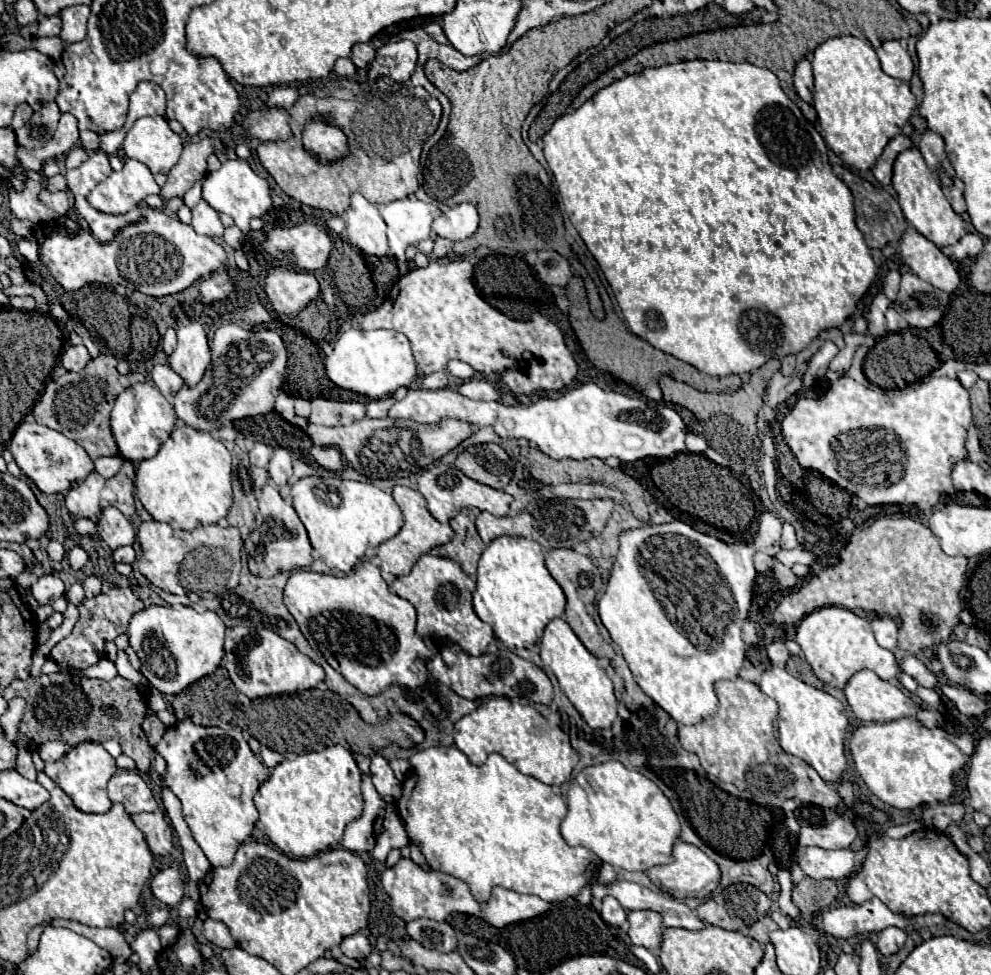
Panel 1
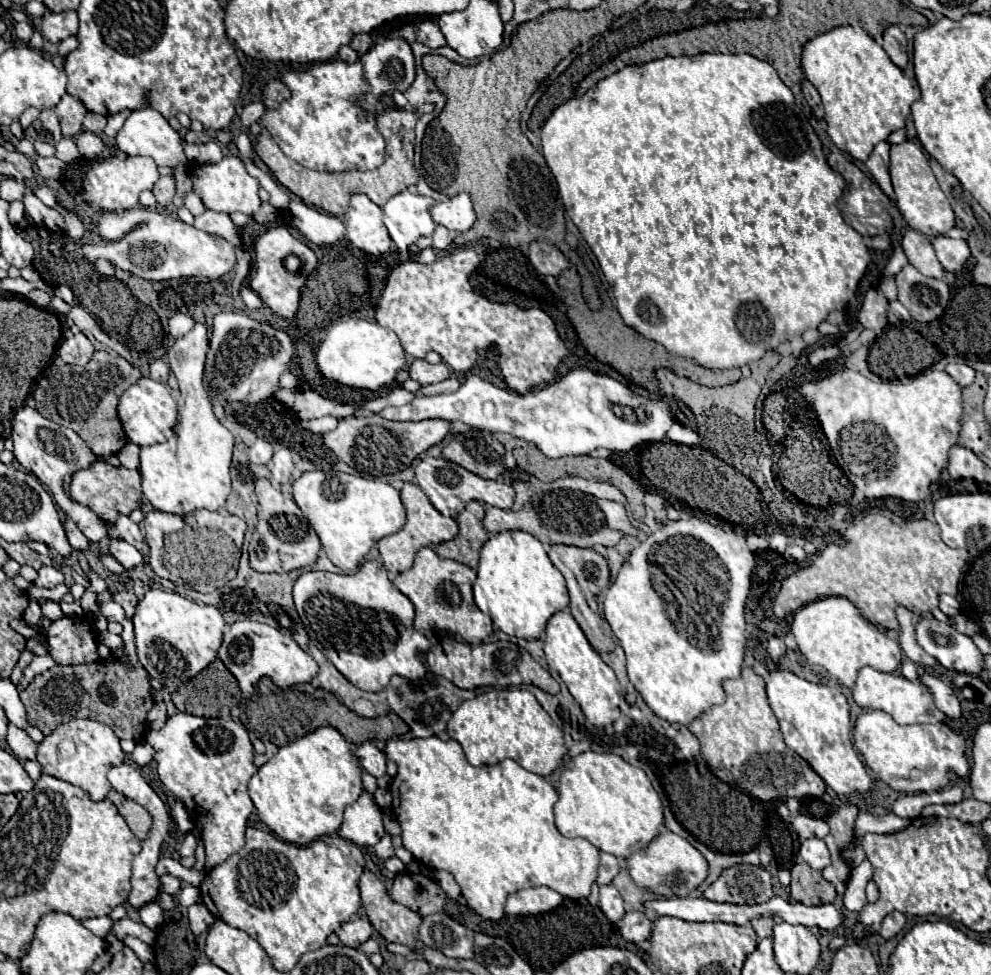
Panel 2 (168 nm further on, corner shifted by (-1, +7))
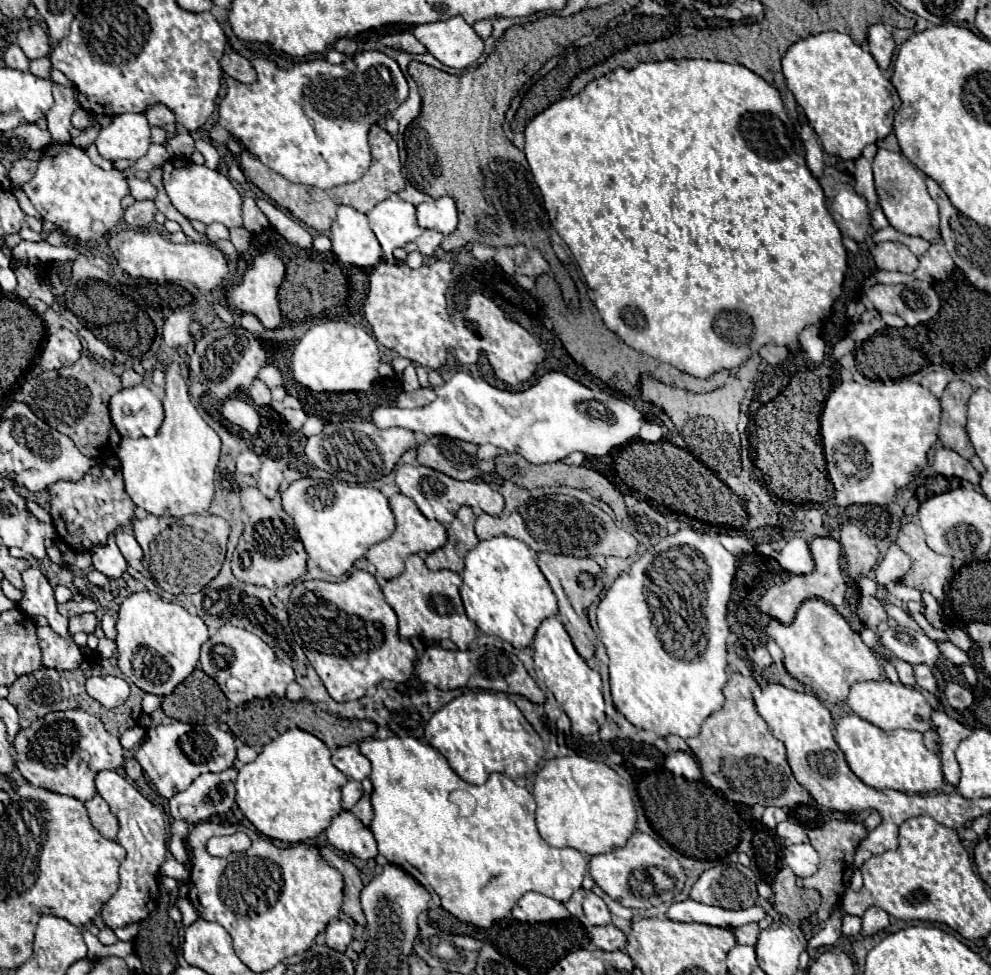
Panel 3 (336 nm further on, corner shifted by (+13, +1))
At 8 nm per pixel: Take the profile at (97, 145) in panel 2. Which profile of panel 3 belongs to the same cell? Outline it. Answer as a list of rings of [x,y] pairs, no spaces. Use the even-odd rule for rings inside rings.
[[[92,125],[92,127],[88,127],[86,131],[76,133],[76,135],[72,137],[72,145],[80,147],[80,149],[86,149],[88,145],[94,143],[94,139],[98,137],[98,133],[100,133],[100,127],[98,127],[98,125]]]

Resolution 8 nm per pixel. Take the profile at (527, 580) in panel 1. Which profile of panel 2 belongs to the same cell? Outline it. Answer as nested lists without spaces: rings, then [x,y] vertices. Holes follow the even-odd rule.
[[[504,531],[492,535],[480,549],[480,565],[477,567],[477,578],[474,583],[474,599],[482,613],[492,617],[496,629],[504,631],[506,635],[522,637],[522,639],[540,639],[548,619],[556,611],[568,609],[568,591],[562,579],[562,573],[550,563],[542,543],[524,531]]]

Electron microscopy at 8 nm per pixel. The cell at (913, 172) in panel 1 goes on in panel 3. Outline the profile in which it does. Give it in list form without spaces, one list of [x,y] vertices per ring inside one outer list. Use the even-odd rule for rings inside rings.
[[[878,149],[872,161],[872,169],[874,169],[874,181],[876,181],[876,193],[880,199],[880,207],[886,219],[890,221],[890,225],[904,235],[922,237],[928,241],[938,239],[940,235],[938,205],[928,195],[920,171],[902,153],[892,153],[886,149]]]

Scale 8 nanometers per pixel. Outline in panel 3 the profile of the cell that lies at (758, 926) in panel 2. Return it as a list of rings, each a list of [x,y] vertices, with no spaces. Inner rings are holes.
[[[748,923],[748,925],[742,925],[742,927],[734,929],[736,941],[738,941],[740,945],[756,945],[758,933],[760,933],[760,927],[758,927],[758,923]]]

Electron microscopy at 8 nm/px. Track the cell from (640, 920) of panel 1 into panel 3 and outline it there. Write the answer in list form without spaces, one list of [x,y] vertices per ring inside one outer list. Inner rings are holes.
[[[602,925],[602,927],[594,927],[592,943],[604,951],[616,951],[626,947],[626,935],[614,925]]]

